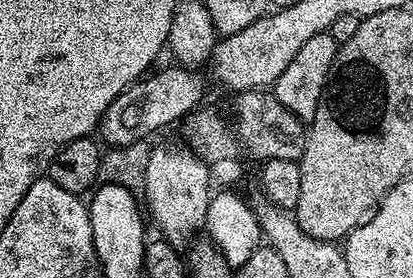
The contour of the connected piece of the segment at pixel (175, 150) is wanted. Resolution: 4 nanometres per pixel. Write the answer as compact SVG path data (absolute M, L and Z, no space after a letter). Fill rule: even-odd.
M155 145L151 149L148 168L142 178L142 190L150 205L150 214L158 225L157 233L179 248L185 247L205 227L208 204L212 197L211 167L193 150L182 146Z

